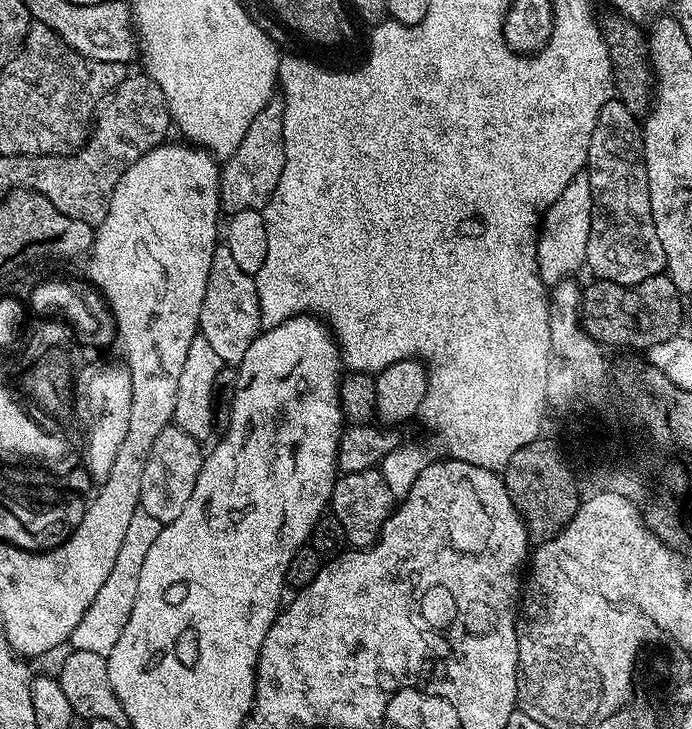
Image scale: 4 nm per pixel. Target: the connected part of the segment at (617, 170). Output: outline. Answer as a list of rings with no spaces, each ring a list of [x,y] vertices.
[[[613,98],[606,102],[598,114],[597,125],[594,126],[594,134],[590,134],[590,150],[588,151],[586,175],[592,187],[592,225],[590,226],[590,238],[586,246],[587,271],[592,271],[591,275],[597,280],[609,280],[610,282],[618,282],[619,284],[637,284],[651,276],[661,275],[665,271],[668,259],[666,258],[666,250],[662,250],[662,242],[658,239],[658,230],[654,226],[654,214],[650,210],[650,182],[648,181],[646,162],[644,161],[644,133],[642,131],[642,124],[634,113],[626,110],[626,106],[619,98]]]

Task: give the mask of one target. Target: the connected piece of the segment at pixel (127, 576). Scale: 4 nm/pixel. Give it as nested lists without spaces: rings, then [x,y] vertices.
[[[137,510],[134,518],[130,518],[130,527],[126,529],[126,538],[122,538],[122,546],[118,550],[118,562],[114,562],[114,570],[110,570],[110,578],[106,578],[106,586],[98,590],[98,598],[90,602],[86,614],[82,614],[82,622],[72,632],[71,647],[75,650],[90,650],[90,654],[102,654],[107,657],[110,650],[118,642],[126,622],[130,622],[130,610],[134,610],[134,598],[138,594],[138,574],[142,571],[142,561],[150,550],[154,538],[158,538],[161,525],[158,518],[150,518],[142,510]]]

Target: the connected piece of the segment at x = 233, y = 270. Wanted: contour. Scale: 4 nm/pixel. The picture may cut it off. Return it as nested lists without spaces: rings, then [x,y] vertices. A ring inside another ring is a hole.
[[[217,243],[214,258],[210,266],[210,278],[206,278],[206,298],[202,298],[202,314],[200,315],[199,335],[210,342],[221,365],[239,366],[246,350],[250,350],[250,342],[262,331],[260,322],[260,303],[256,293],[256,281],[234,263],[227,243]]]

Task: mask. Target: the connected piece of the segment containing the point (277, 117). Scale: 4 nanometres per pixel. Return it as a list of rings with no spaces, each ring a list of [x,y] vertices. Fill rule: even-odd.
[[[283,99],[268,100],[266,106],[258,110],[254,122],[250,122],[250,130],[246,130],[246,138],[242,138],[242,146],[238,146],[238,150],[234,150],[234,154],[230,154],[223,161],[220,170],[220,206],[225,213],[263,209],[274,194],[278,186],[278,178],[282,178],[284,165],[283,117]]]

